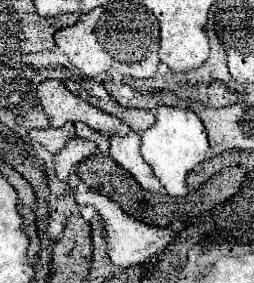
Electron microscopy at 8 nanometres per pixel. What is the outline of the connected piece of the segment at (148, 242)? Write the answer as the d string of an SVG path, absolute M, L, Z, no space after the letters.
M74 175L74 183L76 183L76 203L92 205L102 215L106 223L106 233L118 235L118 243L114 243L114 263L128 263L124 267L132 267L134 263L148 263L156 253L160 253L170 243L174 243L178 233L166 231L166 227L146 227L146 223L138 223L138 219L130 219L130 215L126 215L126 211L122 211L122 207L118 207L118 203L114 203L112 199L106 199L96 191L82 189L82 183L76 175Z

